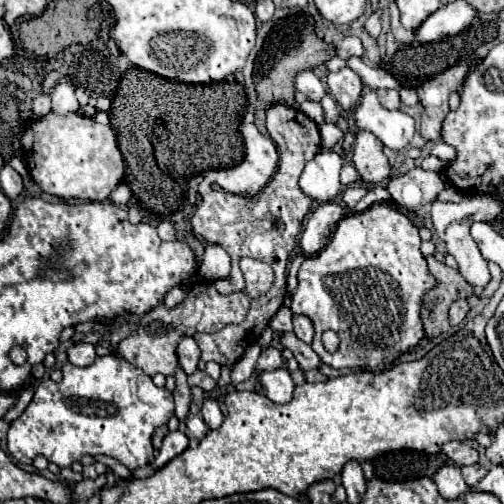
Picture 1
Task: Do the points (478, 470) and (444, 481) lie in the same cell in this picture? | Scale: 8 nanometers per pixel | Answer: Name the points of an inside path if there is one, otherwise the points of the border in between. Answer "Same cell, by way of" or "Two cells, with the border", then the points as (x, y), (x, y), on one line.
Two cells, with the border (461, 466), (463, 478), (466, 480), (466, 483), (471, 488)

